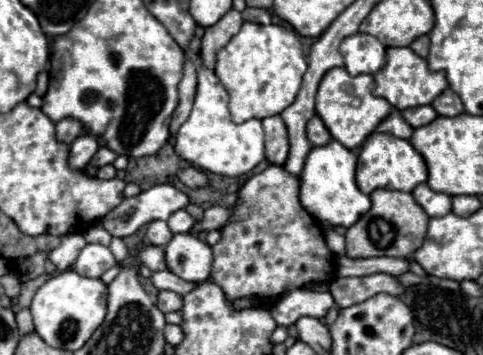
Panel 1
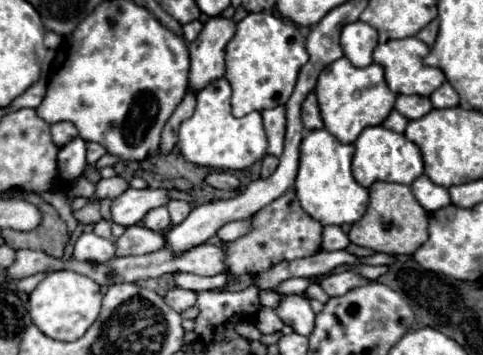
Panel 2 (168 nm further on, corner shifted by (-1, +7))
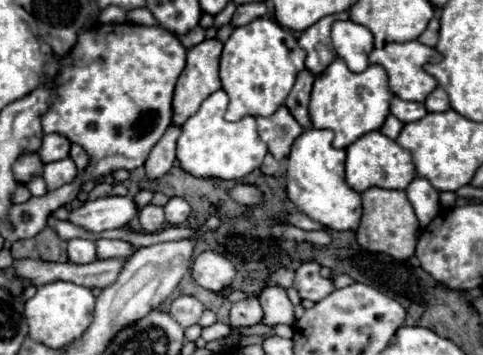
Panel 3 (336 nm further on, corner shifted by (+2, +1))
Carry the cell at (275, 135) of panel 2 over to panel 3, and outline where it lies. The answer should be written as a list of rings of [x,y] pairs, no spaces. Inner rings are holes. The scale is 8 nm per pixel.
[[[280,107],[270,117],[256,117],[258,121],[258,135],[268,145],[268,151],[278,159],[286,159],[290,153],[292,143],[300,137],[304,131],[296,119],[290,115],[286,107]]]

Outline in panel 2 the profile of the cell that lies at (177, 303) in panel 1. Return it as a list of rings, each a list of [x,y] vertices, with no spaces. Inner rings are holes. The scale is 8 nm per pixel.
[[[175,287],[175,289],[171,289],[171,291],[165,295],[165,301],[167,301],[167,305],[169,305],[171,309],[175,309],[177,313],[183,313],[183,311],[187,311],[189,307],[195,305],[197,293]]]

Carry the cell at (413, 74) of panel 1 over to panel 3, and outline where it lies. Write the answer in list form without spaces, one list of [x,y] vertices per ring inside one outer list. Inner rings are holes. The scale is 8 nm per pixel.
[[[408,41],[408,43],[388,43],[382,49],[374,49],[370,53],[370,63],[378,63],[386,69],[388,81],[390,81],[390,91],[398,95],[404,101],[424,101],[434,89],[436,89],[436,79],[428,75],[422,67],[424,63],[434,63],[440,59],[440,53],[432,47],[422,45],[420,41]]]

